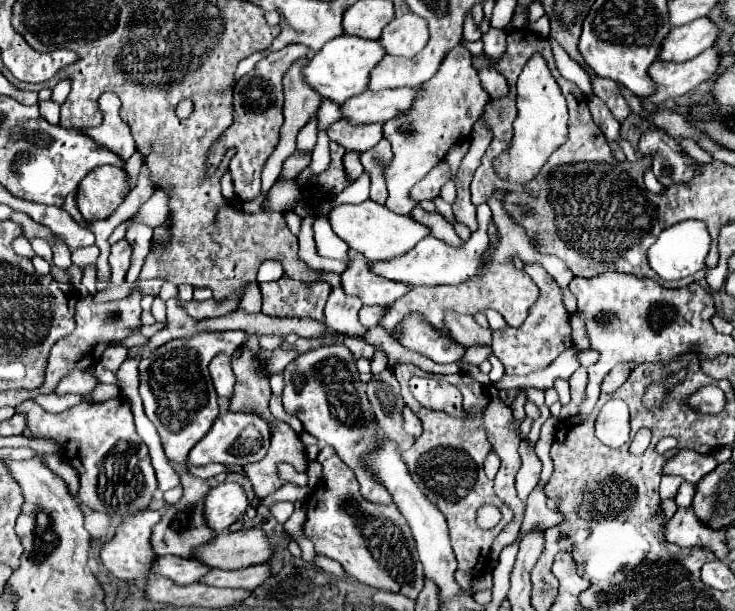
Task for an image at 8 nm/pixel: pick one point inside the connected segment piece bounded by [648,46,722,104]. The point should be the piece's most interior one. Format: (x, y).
(673, 78)

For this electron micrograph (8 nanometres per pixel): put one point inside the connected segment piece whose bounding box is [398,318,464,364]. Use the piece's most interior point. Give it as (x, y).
(418, 335)

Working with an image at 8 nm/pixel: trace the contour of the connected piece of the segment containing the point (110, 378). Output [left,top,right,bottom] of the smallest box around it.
[88,364,118,384]

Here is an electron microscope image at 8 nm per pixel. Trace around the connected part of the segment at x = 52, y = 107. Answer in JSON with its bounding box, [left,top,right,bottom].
[38,100,60,124]

